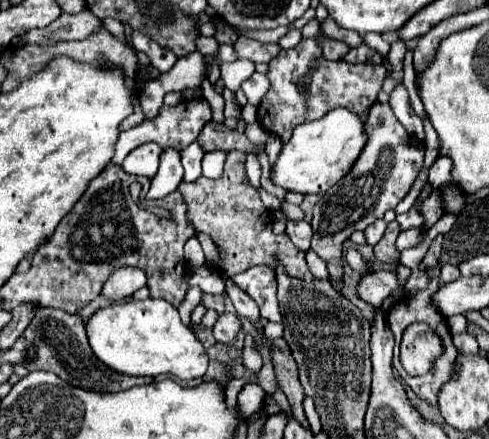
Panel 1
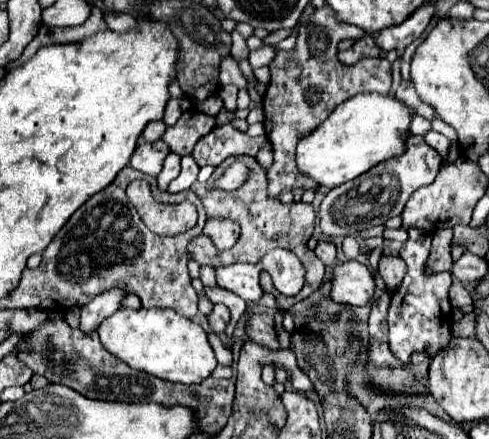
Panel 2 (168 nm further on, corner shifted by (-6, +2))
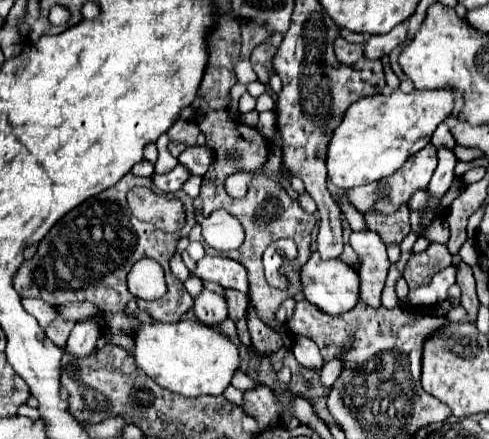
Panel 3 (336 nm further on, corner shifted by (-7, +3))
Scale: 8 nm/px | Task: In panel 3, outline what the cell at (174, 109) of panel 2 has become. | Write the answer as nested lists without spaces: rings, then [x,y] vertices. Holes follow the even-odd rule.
[[[162,134],[158,138],[156,148],[158,148],[158,160],[154,164],[154,172],[156,174],[166,174],[168,170],[172,170],[178,164],[178,160],[168,152],[168,136],[166,134]]]

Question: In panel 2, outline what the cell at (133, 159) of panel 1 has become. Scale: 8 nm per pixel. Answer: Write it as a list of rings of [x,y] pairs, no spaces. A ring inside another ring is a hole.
[[[141,141],[135,149],[135,153],[131,155],[129,165],[141,173],[155,177],[155,175],[159,175],[163,159],[167,157],[167,153],[169,153],[169,147],[163,141],[155,141],[155,143]]]

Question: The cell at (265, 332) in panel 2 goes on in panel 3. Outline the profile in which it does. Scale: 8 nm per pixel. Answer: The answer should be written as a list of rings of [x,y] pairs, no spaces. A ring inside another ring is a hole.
[[[224,290],[224,298],[228,304],[228,316],[232,316],[232,320],[236,322],[238,340],[244,346],[248,346],[248,330],[246,330],[246,322],[244,322],[244,314],[248,308],[248,296],[240,294],[236,290]]]

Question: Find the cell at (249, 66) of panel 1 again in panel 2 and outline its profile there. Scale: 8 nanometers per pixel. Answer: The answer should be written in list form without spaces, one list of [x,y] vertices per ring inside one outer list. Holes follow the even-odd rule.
[[[265,45],[265,47],[257,49],[257,51],[251,51],[248,60],[252,68],[257,69],[263,67],[263,65],[269,65],[273,57],[275,57],[275,49],[269,47],[269,45]]]

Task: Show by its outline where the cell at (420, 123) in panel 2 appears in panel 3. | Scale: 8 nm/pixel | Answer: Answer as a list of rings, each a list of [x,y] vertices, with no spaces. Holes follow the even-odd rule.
[[[442,124],[440,128],[436,128],[436,134],[432,136],[432,144],[436,148],[442,146],[442,148],[454,149],[456,143],[455,140],[452,140],[451,134],[446,134],[446,124]]]

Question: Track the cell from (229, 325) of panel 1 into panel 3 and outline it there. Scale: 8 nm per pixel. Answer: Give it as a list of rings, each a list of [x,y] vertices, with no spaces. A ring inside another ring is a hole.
[[[202,290],[194,298],[192,312],[194,312],[198,322],[204,322],[206,326],[216,326],[218,322],[222,322],[228,316],[228,306],[224,302],[224,296],[208,292],[208,290]]]

